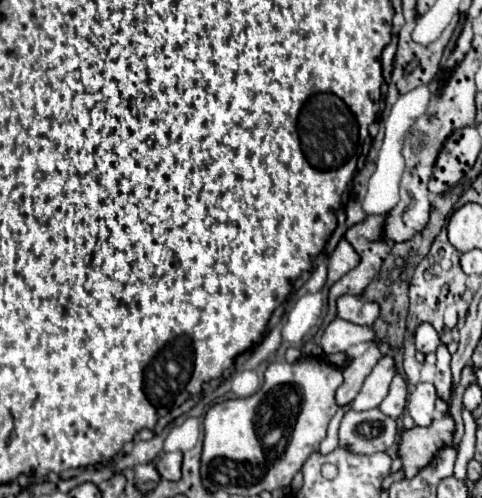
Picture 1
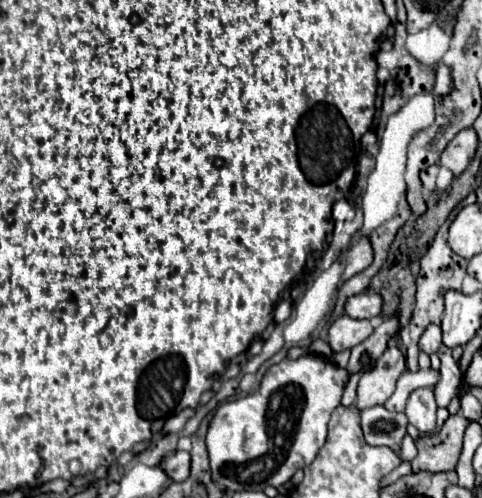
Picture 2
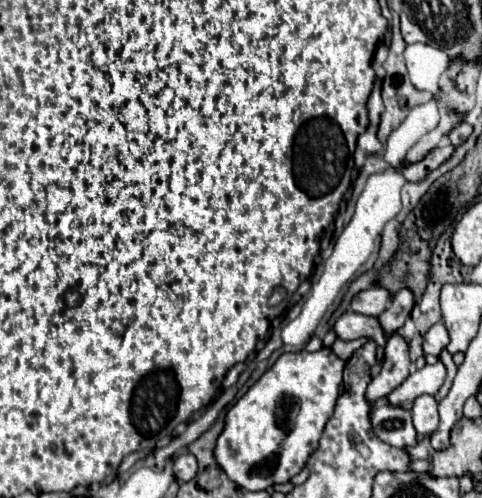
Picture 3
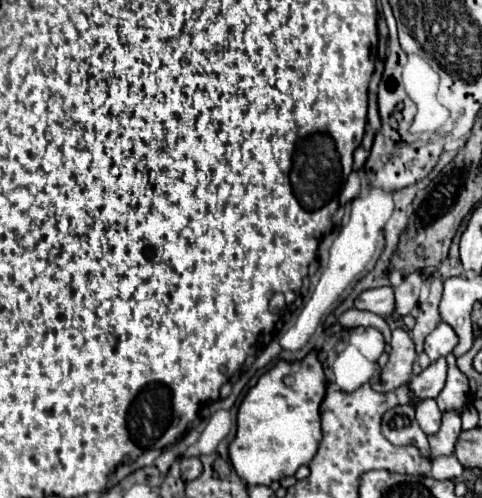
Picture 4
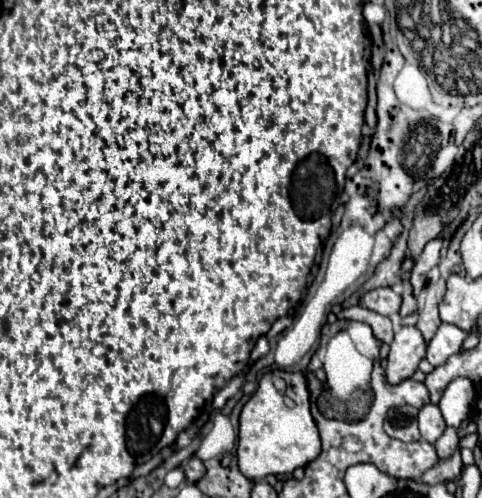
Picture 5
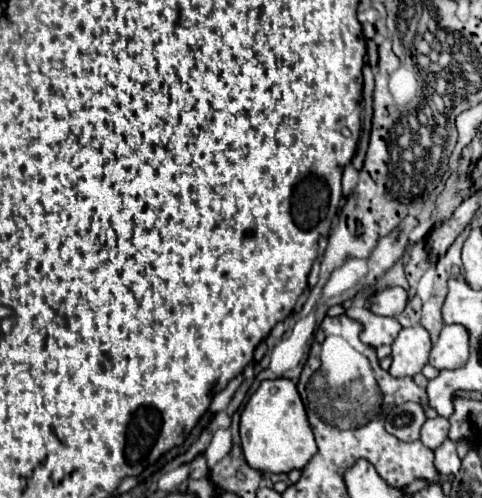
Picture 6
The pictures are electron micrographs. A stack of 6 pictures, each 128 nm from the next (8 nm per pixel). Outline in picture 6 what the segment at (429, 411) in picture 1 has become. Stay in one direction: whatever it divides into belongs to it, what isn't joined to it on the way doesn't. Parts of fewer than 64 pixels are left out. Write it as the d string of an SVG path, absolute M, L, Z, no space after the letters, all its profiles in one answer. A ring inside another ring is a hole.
M436 416L436 418L428 418L422 426L422 432L420 432L420 442L428 448L438 448L446 438L448 438L448 420L442 418L442 416Z

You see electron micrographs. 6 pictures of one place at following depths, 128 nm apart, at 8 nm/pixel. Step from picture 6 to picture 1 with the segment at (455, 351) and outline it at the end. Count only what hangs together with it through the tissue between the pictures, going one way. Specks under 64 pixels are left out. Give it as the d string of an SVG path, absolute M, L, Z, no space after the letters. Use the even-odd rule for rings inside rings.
M420 324L420 328L416 328L414 340L416 340L416 350L420 350L422 354L436 352L436 348L440 346L440 336L432 328L432 324Z

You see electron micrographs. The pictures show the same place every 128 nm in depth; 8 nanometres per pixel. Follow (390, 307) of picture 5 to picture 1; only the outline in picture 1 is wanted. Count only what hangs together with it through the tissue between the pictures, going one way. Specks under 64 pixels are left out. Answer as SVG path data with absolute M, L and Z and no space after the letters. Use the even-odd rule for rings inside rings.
M340 296L338 300L338 318L344 318L352 324L360 326L372 326L378 318L378 304L376 302L364 302L356 296Z

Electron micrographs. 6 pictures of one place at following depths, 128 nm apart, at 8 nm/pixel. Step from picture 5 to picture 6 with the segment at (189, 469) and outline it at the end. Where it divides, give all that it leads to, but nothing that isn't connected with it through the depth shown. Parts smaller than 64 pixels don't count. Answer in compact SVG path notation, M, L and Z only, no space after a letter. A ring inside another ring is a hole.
M196 456L190 464L190 478L206 478L208 476L208 466L204 456Z

